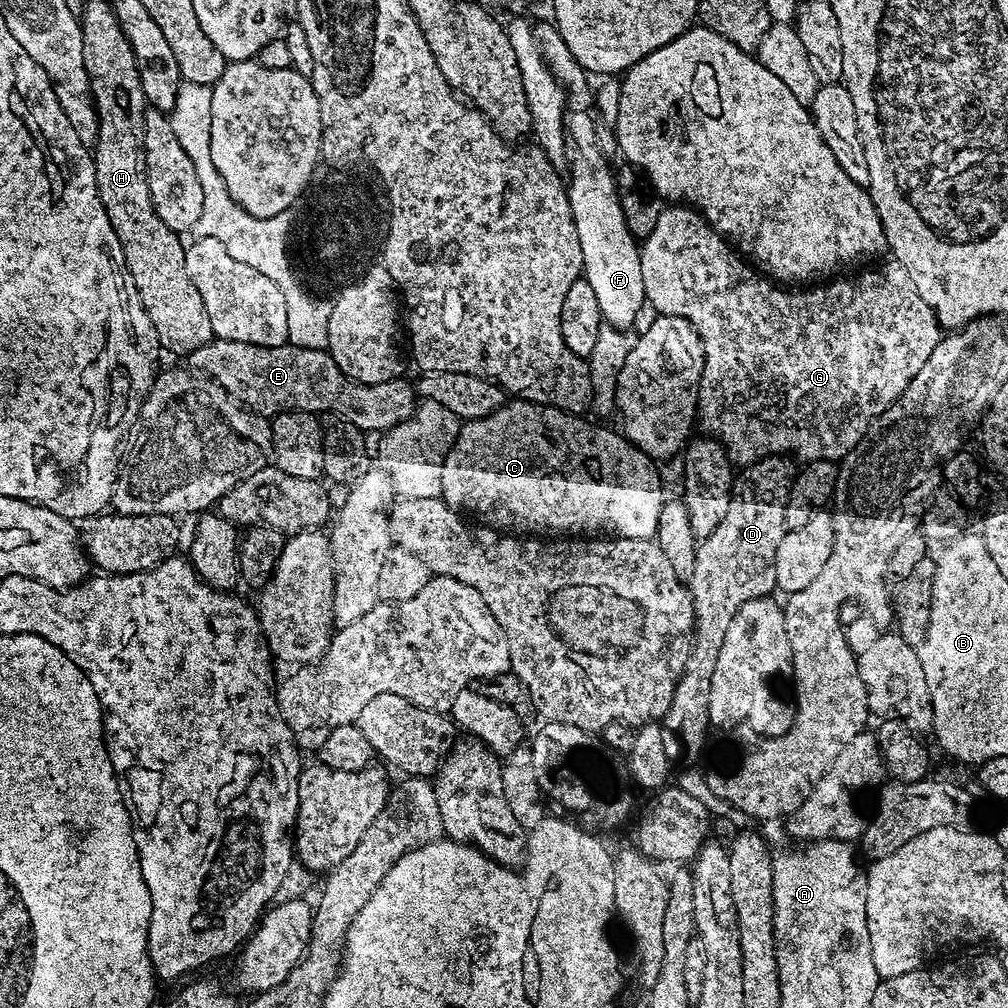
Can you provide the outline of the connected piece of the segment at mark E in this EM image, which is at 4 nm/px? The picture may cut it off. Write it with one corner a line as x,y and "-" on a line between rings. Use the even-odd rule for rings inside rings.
214,338
206,346
198,346
186,357
187,363
195,371
212,377
223,386
229,397
235,398
243,407
257,414
275,414
285,410
311,412
313,414
335,414
354,422
365,434
384,434
396,424
413,419
418,407
415,387
407,384
404,378
377,384
360,384
351,380
334,362
334,358
325,349
310,350
299,348
290,343
267,348
266,346
247,345
246,342
224,341

